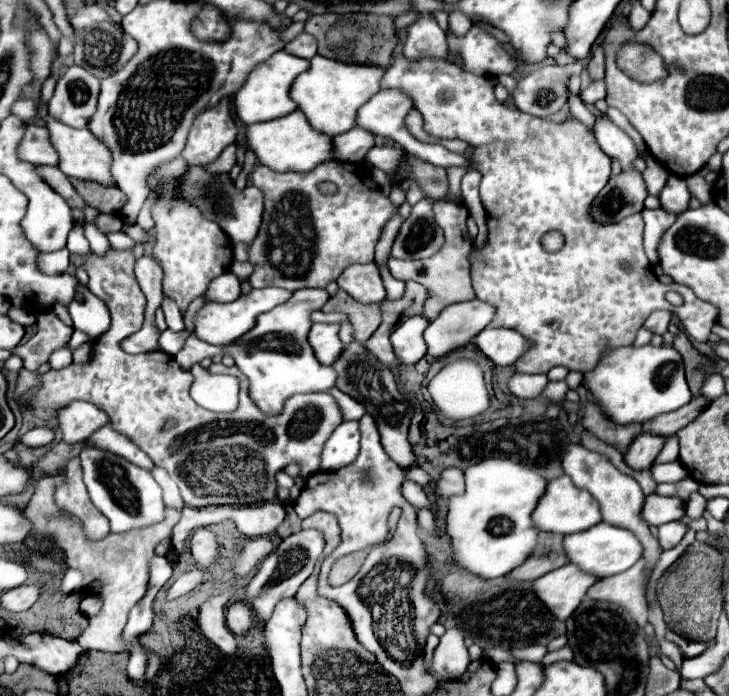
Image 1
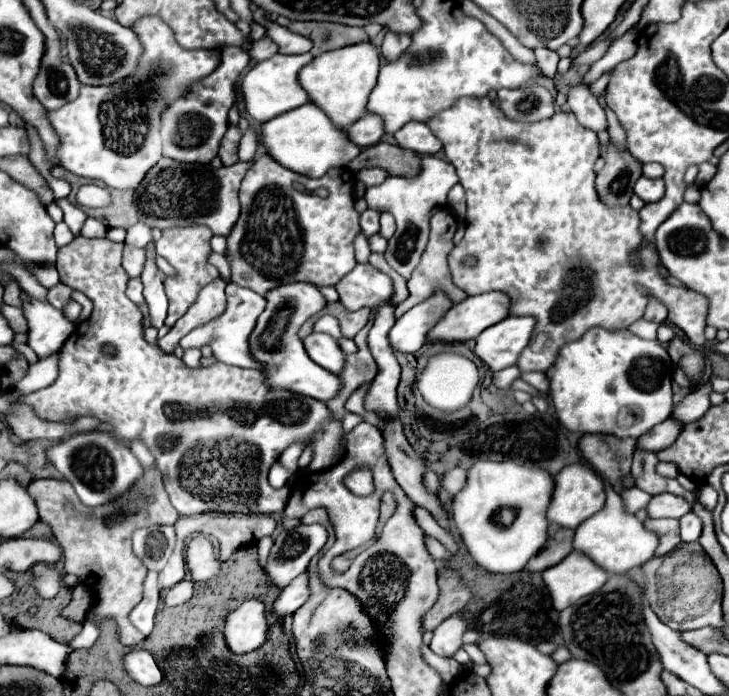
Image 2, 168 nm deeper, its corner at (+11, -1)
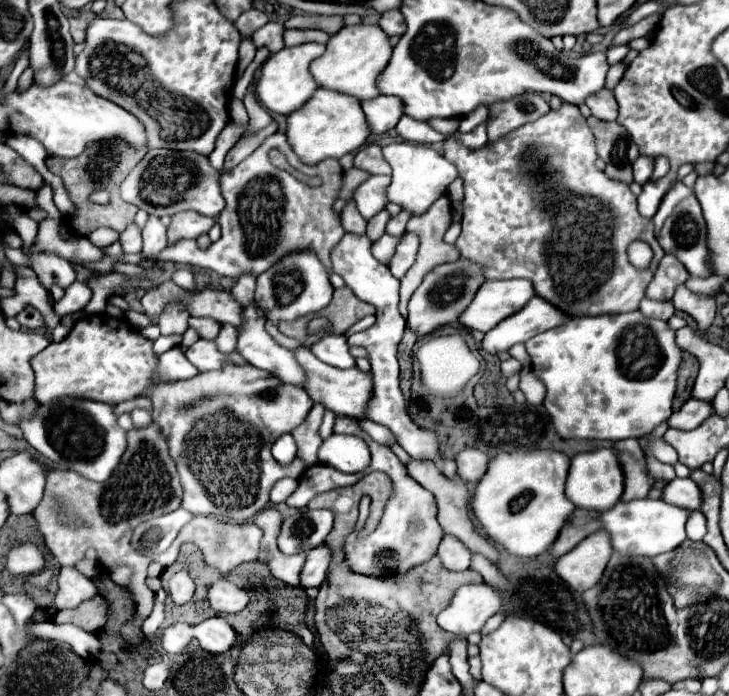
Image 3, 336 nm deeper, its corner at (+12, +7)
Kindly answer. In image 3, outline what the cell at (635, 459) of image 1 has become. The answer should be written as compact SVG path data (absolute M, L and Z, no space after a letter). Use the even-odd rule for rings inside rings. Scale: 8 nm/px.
M688 399L680 411L674 411L668 419L670 427L682 429L682 431L690 431L694 427L698 427L708 415L712 413L712 403L704 403L704 401L696 401L696 399Z

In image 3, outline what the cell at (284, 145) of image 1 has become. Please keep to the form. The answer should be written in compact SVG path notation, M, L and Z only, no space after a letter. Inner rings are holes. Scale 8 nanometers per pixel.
M318 89L312 99L308 99L308 103L286 117L288 145L304 165L316 165L328 157L340 159L342 155L360 149L368 135L370 129L360 103L356 99L350 99L348 95L328 89Z

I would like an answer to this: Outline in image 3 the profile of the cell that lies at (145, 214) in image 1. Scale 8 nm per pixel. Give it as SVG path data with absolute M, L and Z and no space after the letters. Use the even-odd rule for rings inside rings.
M272 121L266 129L256 133L256 137L242 135L240 141L228 151L224 167L218 171L210 165L208 157L194 153L194 151L174 151L174 149L150 149L144 159L132 169L132 173L126 177L126 181L120 187L120 197L138 209L146 211L148 215L164 217L164 215L176 215L180 211L196 211L200 215L216 219L220 211L226 207L224 195L220 189L220 175L234 169L240 161L244 161L260 143L264 143L266 137L276 133L276 123Z

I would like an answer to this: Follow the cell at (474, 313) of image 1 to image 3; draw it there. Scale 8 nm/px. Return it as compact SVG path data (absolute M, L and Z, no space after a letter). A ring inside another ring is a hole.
M526 279L486 281L474 295L472 303L460 313L458 323L486 333L508 315L520 311L532 297L534 289Z

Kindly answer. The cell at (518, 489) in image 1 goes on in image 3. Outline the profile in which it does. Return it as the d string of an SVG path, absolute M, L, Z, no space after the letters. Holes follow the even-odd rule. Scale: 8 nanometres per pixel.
M558 451L498 453L490 459L488 471L476 483L470 509L486 535L510 555L536 557L554 543L574 505L564 495L564 481L570 459Z

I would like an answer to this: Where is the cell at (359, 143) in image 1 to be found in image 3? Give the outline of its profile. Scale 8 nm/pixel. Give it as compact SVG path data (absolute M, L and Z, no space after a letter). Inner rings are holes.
M380 95L376 99L364 101L362 111L372 133L386 133L388 129L396 127L398 119L402 117L402 101L396 97Z

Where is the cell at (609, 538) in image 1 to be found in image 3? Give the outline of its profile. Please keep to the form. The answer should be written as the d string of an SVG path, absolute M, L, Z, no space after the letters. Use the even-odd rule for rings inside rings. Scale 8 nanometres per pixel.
M638 499L624 503L616 503L608 511L600 513L598 519L602 521L602 529L608 531L612 539L612 549L618 555L636 555L636 557L656 557L660 553L676 549L684 539L684 523L688 519L688 511L668 505L662 499Z

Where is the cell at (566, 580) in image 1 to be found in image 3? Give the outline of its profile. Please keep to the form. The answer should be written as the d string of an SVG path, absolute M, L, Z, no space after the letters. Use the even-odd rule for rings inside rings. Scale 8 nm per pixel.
M596 531L582 539L568 555L562 555L554 563L554 571L564 579L574 591L582 593L594 587L612 555L610 537L606 531Z

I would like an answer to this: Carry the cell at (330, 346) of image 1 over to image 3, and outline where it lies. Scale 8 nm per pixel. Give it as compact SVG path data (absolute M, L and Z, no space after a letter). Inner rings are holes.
M324 335L310 345L310 351L324 363L340 369L354 367L354 357L348 353L348 343L342 335Z

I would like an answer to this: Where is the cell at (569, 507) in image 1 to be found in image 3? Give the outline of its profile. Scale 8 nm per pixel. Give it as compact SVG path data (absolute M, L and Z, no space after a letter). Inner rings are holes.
M604 447L590 453L578 453L572 457L568 477L566 477L566 497L578 509L602 513L620 499L622 491L624 491L624 477L616 459L616 451L612 451L610 447Z

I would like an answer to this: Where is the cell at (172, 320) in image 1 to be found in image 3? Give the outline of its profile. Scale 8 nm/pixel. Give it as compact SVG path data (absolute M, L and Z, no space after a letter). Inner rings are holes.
M150 215L146 227L142 229L142 237L144 237L144 247L142 247L144 259L156 263L156 255L166 247L166 227L160 223L158 217Z

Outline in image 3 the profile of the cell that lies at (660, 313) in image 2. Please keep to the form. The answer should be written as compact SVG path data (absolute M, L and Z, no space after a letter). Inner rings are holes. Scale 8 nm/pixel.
M664 255L664 259L658 265L658 271L652 279L652 283L646 289L648 299L660 299L660 301L670 301L674 295L674 289L686 281L690 275L686 267L672 255Z

